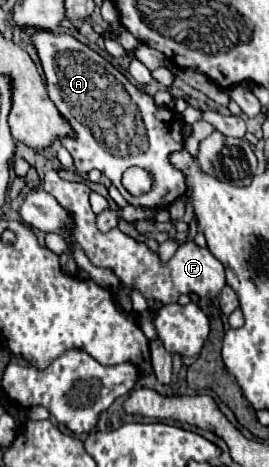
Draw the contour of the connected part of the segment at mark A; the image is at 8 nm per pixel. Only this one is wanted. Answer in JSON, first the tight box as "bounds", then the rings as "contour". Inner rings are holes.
{"bounds":[25,28,187,210],"contour":[[[25,28],[25,32],[31,34],[33,44],[37,48],[37,54],[41,58],[49,98],[55,102],[61,116],[67,118],[75,130],[75,138],[63,138],[61,144],[71,152],[77,172],[81,176],[87,176],[87,172],[91,172],[93,168],[99,170],[103,176],[107,176],[111,180],[111,184],[123,194],[123,198],[131,206],[139,206],[139,208],[147,208],[147,210],[169,208],[171,202],[177,200],[177,190],[179,190],[179,196],[183,196],[187,190],[183,172],[177,170],[169,162],[169,154],[183,150],[183,146],[185,146],[185,122],[183,122],[183,118],[179,120],[177,114],[167,106],[157,106],[155,100],[143,88],[135,88],[111,62],[107,62],[103,56],[99,56],[89,46],[81,44],[71,34],[59,32],[59,36],[57,36],[57,34],[51,34],[45,30],[33,30],[33,28]],[[127,166],[143,166],[143,168],[151,170],[155,182],[153,182],[153,188],[149,194],[131,196],[121,186],[121,174],[123,174],[123,170],[127,170]]]}

